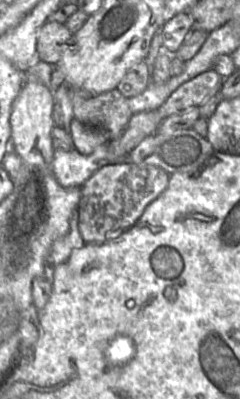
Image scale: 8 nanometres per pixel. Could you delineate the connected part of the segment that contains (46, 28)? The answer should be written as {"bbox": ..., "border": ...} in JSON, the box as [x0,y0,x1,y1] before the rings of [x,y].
{"bbox":[37,22,73,65],"border":[[[46,22],[38,32],[37,52],[41,61],[56,65],[66,45],[73,38],[64,23]]]}

